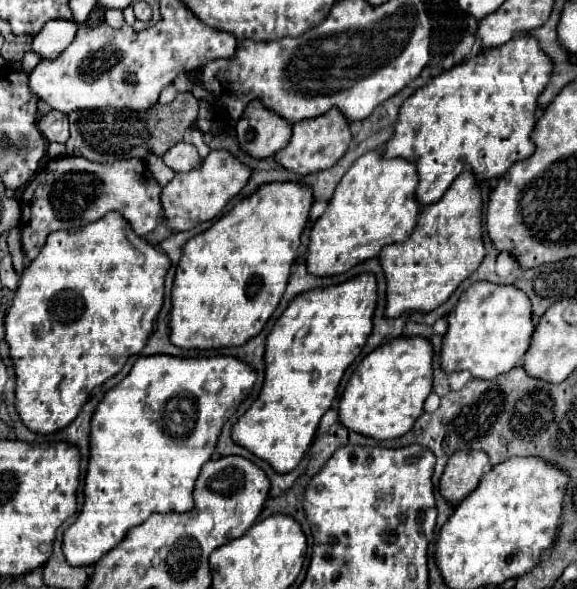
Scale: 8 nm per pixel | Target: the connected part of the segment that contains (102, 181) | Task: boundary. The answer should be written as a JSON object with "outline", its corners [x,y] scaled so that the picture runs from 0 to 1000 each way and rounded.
{"outline":[[[121,263],[83,270],[62,301],[55,301],[35,341],[38,368],[31,389],[38,396],[45,443],[55,443],[69,430],[83,396],[153,382],[180,368],[187,358],[205,358],[225,379],[232,396],[250,402],[274,379],[281,379],[277,324],[277,314],[243,270],[201,277],[159,277],[153,270]]]}

